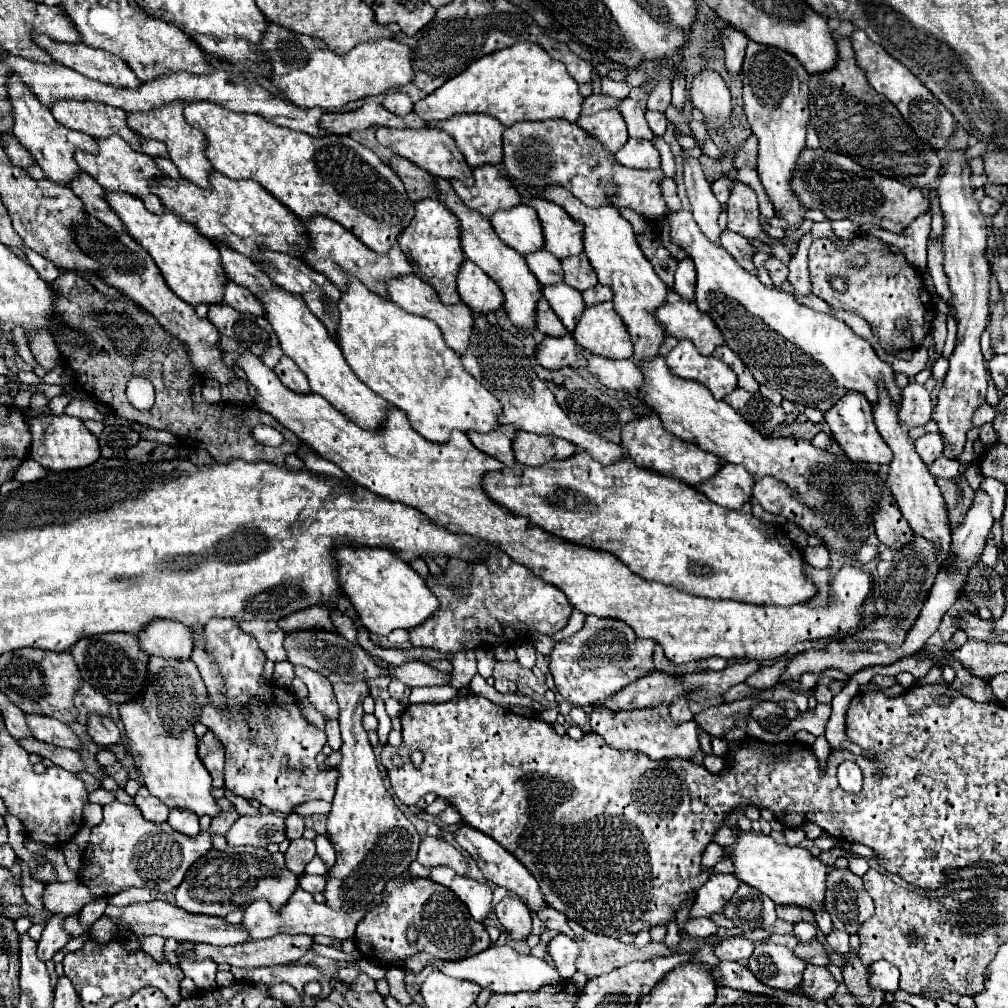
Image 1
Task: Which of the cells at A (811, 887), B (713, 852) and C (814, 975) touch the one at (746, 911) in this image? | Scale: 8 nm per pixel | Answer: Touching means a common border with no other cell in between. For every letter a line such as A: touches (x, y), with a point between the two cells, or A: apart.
A: touches (760, 891)
B: apart
C: apart

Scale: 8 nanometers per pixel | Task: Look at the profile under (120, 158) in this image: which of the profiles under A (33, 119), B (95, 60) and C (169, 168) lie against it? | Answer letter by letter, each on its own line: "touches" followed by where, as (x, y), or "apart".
A: touches (84, 151)
B: apart
C: touches (159, 167)

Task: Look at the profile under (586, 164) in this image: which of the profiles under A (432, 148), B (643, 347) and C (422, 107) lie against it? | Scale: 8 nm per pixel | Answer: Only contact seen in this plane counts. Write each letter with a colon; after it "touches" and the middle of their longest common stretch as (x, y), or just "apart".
A: apart
B: touches (574, 196)
C: touches (542, 120)

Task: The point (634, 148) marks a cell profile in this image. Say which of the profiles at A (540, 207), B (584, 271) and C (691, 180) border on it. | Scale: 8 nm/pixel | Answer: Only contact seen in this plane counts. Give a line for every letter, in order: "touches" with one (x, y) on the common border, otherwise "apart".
A: apart
B: apart
C: apart

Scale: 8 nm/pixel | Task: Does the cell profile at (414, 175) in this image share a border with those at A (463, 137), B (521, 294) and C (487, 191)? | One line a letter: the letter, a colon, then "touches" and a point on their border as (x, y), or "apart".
A: apart
B: touches (435, 187)
C: apart

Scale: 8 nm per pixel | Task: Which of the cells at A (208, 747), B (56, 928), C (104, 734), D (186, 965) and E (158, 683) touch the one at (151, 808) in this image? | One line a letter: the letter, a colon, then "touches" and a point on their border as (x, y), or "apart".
A: apart
B: apart
C: apart
D: apart
E: touches (156, 797)

